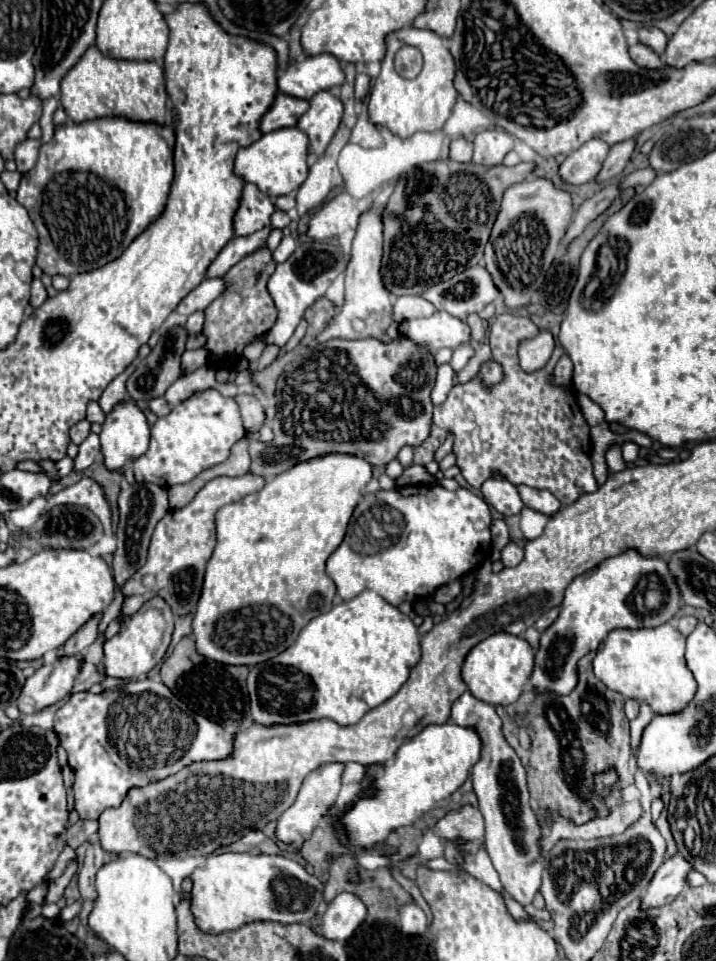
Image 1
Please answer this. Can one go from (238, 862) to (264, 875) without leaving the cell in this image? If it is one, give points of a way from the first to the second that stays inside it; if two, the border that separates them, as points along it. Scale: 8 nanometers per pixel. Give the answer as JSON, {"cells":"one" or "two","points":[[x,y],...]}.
{"cells":"one","points":[[252,866]]}

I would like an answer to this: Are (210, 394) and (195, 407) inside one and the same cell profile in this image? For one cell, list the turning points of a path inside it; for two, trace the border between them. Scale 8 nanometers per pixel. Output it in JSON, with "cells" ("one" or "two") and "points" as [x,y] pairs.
{"cells":"one","points":[[200,398]]}

